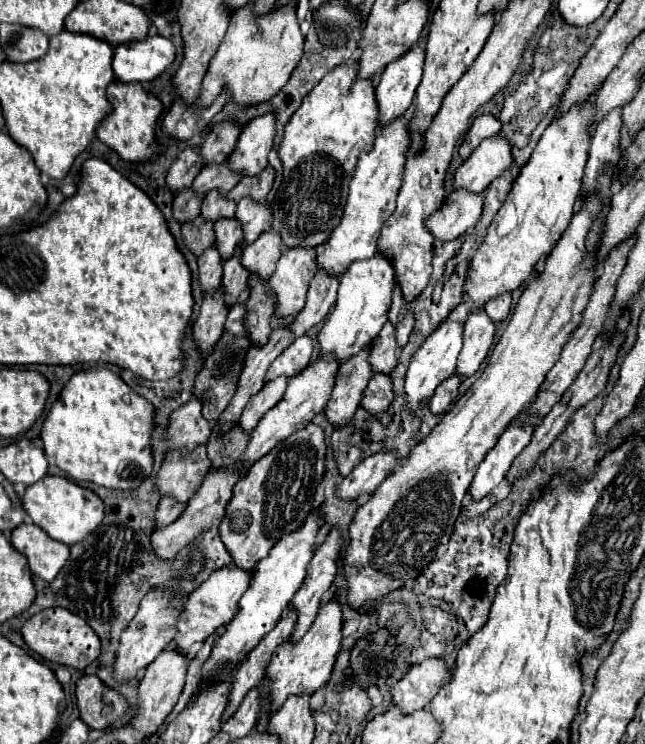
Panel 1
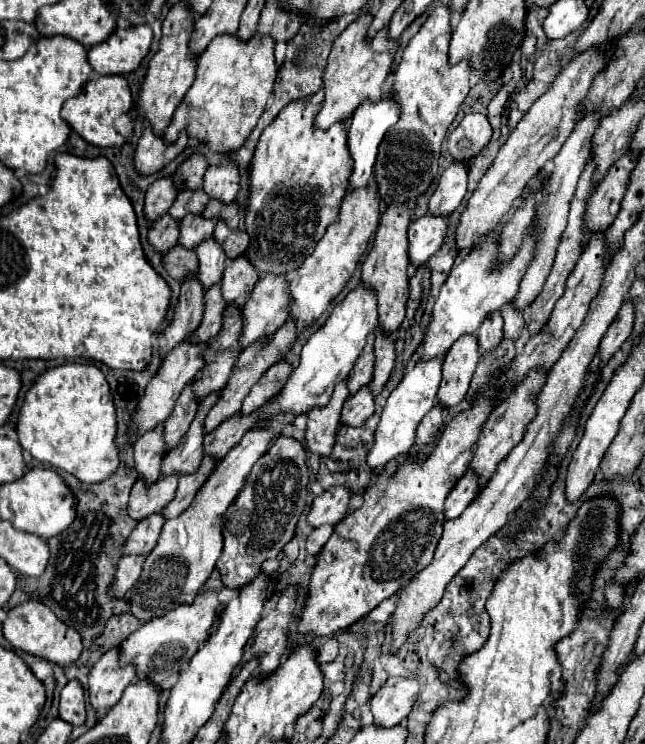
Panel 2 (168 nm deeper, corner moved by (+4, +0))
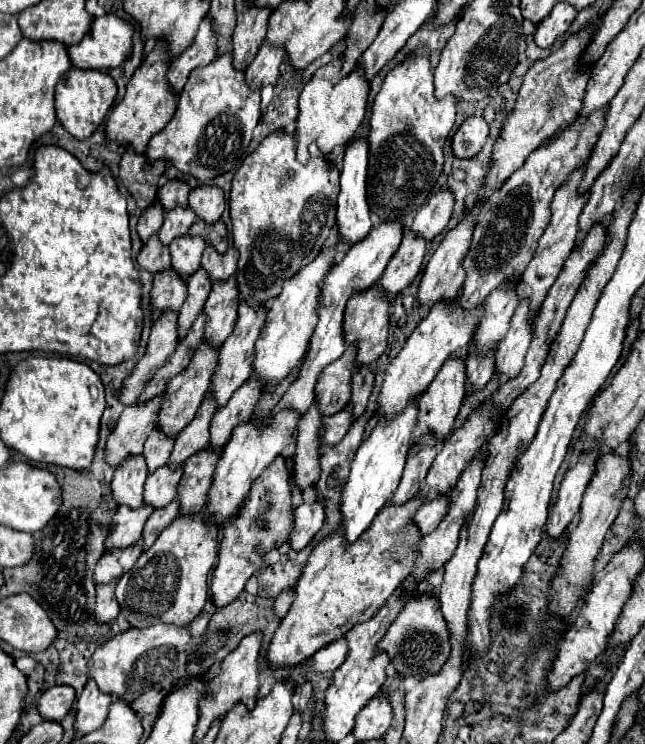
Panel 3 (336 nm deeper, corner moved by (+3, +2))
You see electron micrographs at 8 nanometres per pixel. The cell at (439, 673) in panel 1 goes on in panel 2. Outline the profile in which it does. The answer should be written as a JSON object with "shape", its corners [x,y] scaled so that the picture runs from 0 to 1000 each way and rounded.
{"shape":[[[605,909],[589,927],[574,938],[574,954],[580,973],[592,978],[617,976],[636,960],[651,919],[645,911],[611,911]]]}

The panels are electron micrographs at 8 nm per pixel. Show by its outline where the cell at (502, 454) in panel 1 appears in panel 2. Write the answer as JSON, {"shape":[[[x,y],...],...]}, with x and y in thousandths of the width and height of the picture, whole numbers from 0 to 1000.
{"shape":[[[722,634],[722,640],[707,648],[707,653],[701,656],[701,661],[688,675],[688,696],[691,699],[710,696],[722,685],[722,680],[729,680],[738,664],[741,664],[741,651],[735,648],[735,637]]]}

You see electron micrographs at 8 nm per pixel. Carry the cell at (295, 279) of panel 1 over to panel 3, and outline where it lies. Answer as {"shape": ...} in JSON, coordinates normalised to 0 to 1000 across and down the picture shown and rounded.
{"shape":[[[371,409],[371,427],[361,441],[361,449],[346,460],[340,470],[340,492],[330,503],[327,524],[333,527],[333,538],[340,546],[349,546],[358,530],[389,505],[389,484],[395,484],[395,457],[402,454],[402,441],[408,441],[408,419],[414,414],[389,414],[386,409]]]}

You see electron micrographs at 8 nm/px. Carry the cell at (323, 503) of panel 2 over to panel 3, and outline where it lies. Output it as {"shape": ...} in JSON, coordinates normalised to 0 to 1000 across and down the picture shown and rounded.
{"shape":[[[501,675],[467,677],[464,683],[457,683],[454,694],[457,694],[457,710],[448,718],[448,728],[457,739],[470,739],[504,702],[504,677]]]}

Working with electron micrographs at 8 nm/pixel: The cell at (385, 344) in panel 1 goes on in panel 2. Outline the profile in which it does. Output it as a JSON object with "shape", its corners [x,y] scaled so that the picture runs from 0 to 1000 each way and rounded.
{"shape":[[[574,449],[574,452],[571,452],[571,460],[567,460],[564,470],[561,470],[561,476],[555,478],[555,487],[549,489],[549,495],[546,495],[546,500],[543,500],[540,511],[536,511],[543,532],[546,532],[546,530],[552,530],[561,519],[574,516],[577,497],[580,497],[580,473],[577,473],[580,454],[583,454],[580,449]]]}

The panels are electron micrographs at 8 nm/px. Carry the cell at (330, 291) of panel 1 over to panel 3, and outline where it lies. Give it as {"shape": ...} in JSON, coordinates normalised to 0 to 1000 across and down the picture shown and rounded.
{"shape":[[[321,530],[315,543],[305,551],[299,567],[293,573],[287,573],[271,589],[271,602],[259,621],[265,629],[284,624],[296,610],[324,599],[324,573],[327,573],[327,562],[333,559],[336,551],[340,551],[340,546],[333,543],[333,532]]]}

